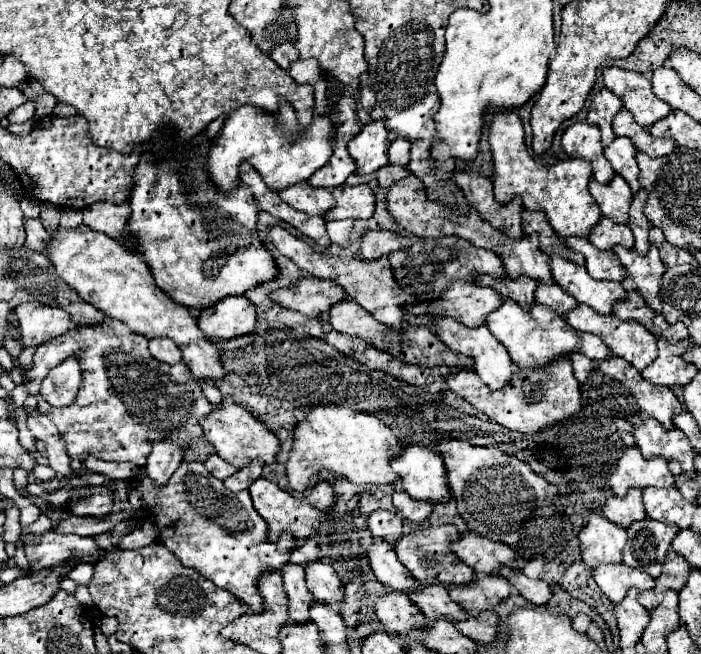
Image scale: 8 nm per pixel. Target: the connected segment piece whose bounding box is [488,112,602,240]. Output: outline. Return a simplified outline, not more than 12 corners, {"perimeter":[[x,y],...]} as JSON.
{"perimeter":[[516,112],[490,126],[494,198],[522,196],[554,232],[588,236],[602,212],[592,166],[536,162]]}

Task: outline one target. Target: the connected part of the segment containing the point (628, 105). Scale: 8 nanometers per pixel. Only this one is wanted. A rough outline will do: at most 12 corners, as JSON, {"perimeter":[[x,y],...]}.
{"perimeter":[[604,68],[604,86],[642,128],[672,112],[648,76]]}

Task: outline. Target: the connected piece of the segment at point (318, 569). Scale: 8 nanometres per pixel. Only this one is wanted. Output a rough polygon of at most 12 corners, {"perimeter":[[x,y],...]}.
{"perimeter":[[316,560],[306,564],[306,584],[338,610],[344,588],[334,568]]}

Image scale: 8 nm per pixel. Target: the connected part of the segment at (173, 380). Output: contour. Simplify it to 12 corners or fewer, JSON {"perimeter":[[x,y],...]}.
{"perimeter":[[108,318],[40,344],[28,394],[76,358],[74,404],[38,410],[70,458],[146,464],[202,440],[190,370]]}

